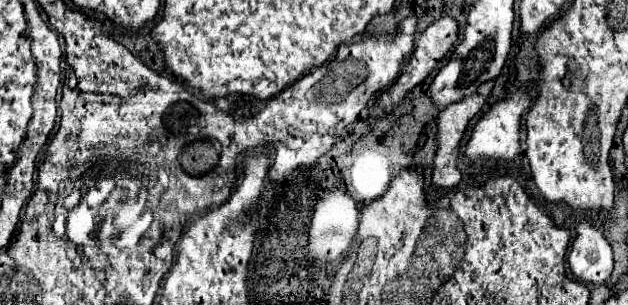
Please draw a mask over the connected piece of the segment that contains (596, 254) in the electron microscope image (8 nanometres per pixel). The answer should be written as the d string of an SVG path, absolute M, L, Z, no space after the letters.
M582 221L570 245L568 265L576 279L592 285L604 285L612 275L612 247L604 235L590 223Z

